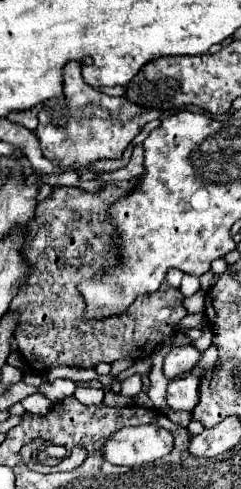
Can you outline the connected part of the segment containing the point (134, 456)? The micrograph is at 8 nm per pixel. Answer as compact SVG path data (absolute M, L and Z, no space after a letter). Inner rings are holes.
M154 424L122 428L106 440L102 456L116 466L140 466L166 456L172 450L172 434Z

